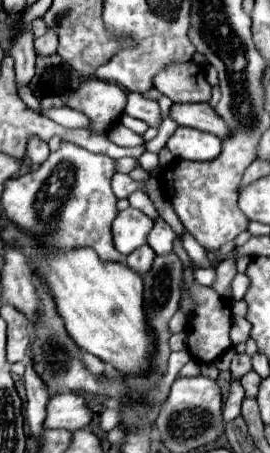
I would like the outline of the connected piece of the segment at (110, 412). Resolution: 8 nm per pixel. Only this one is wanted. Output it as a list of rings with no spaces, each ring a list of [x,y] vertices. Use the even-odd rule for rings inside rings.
[[[107,408],[107,410],[101,414],[99,426],[101,426],[103,432],[109,432],[109,430],[113,430],[113,428],[117,426],[117,422],[119,422],[119,410],[117,410],[117,408]]]

